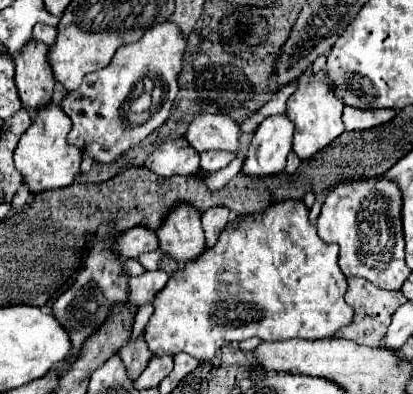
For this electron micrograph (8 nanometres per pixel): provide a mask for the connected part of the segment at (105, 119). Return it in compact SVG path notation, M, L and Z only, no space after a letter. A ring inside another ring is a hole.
M167 20L149 28L139 42L119 48L107 68L85 76L83 84L75 92L69 92L61 102L65 114L73 122L69 132L71 144L83 154L89 154L95 162L107 164L157 130L169 118L169 110L179 92L177 76L183 70L185 46L187 40L177 24ZM147 76L155 76L155 82L159 80L159 84L155 84L155 104L151 92L145 90Z

